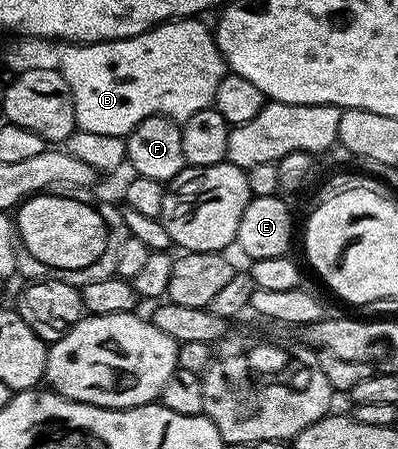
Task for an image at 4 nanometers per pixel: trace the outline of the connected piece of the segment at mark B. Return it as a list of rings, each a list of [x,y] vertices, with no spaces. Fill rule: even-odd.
[[[197,17],[171,19],[135,37],[112,39],[106,43],[74,43],[64,49],[59,70],[71,89],[78,128],[87,133],[127,137],[135,125],[147,117],[166,115],[168,119],[187,120],[195,113],[213,107],[215,89],[219,89],[219,81],[227,74],[214,32]]]

